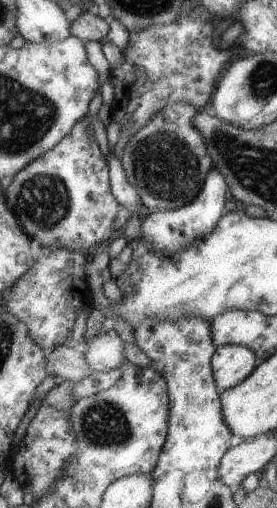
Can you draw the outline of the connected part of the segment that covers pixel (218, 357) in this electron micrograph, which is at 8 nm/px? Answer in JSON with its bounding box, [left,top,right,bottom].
[212,344,261,391]

